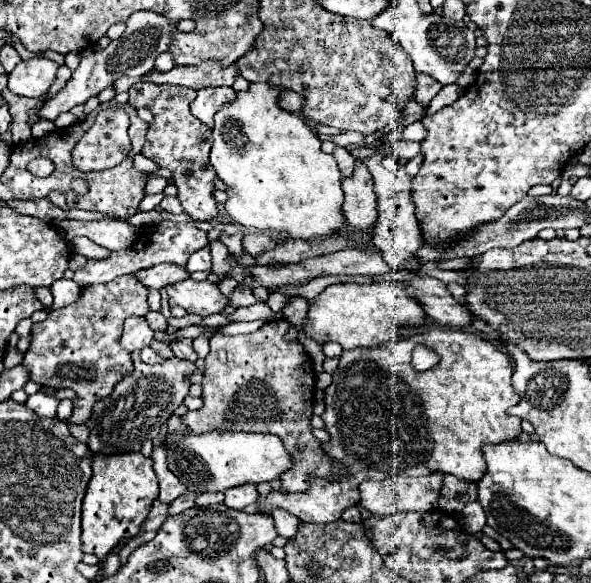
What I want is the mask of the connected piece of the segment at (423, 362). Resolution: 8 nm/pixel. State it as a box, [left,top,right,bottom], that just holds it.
[411,345,437,371]

